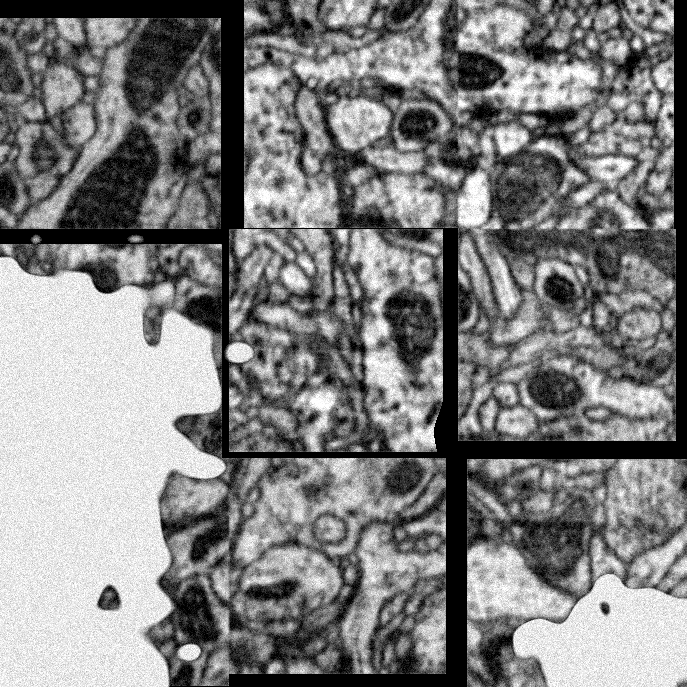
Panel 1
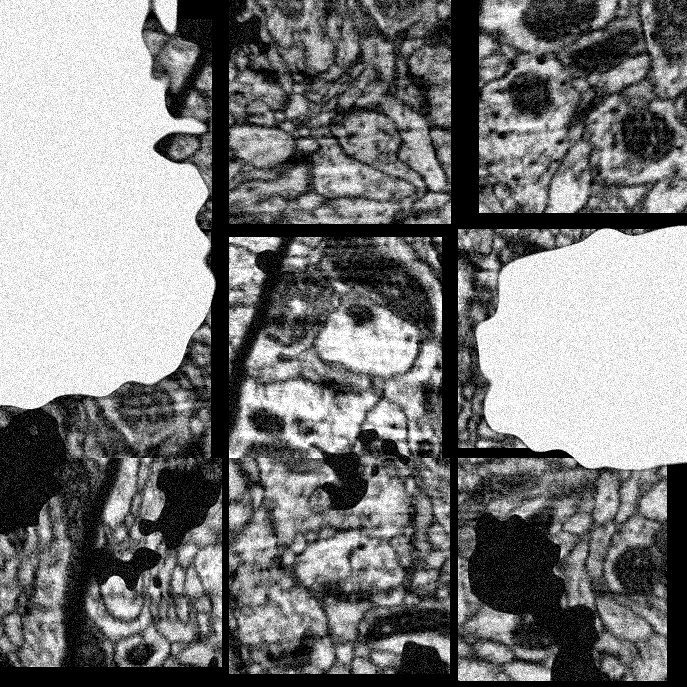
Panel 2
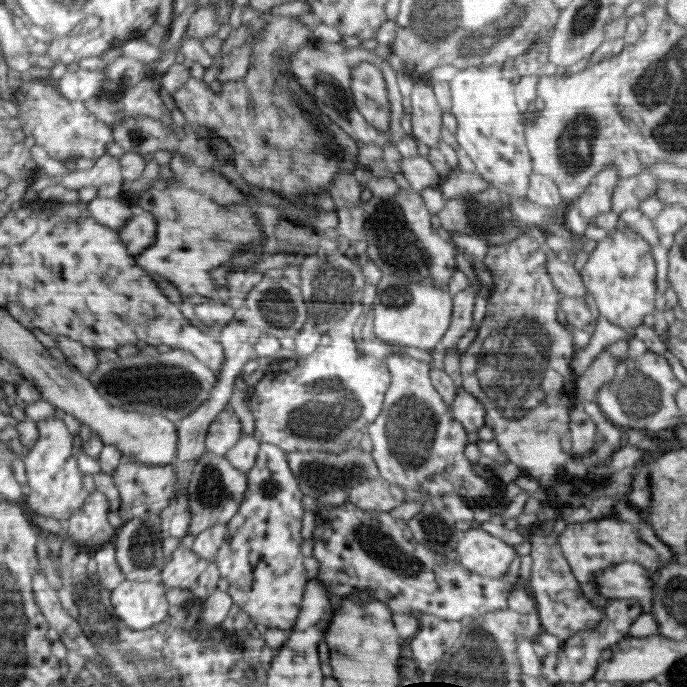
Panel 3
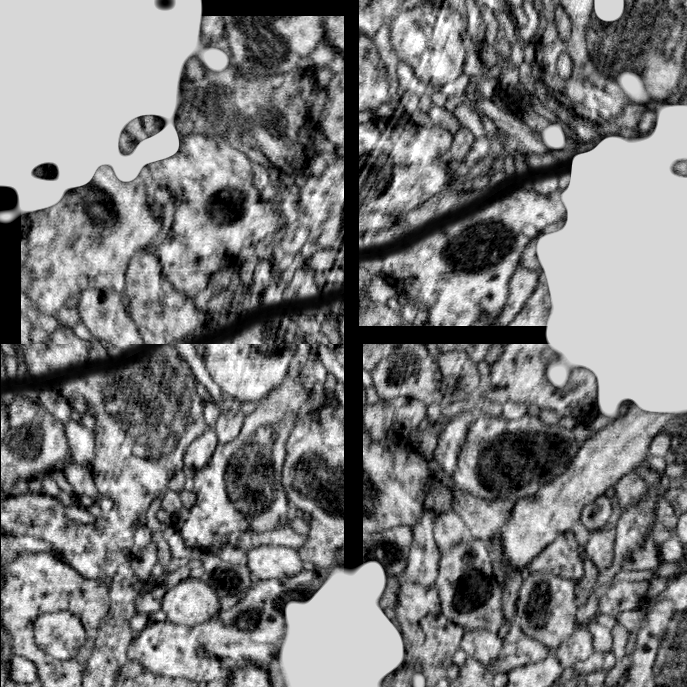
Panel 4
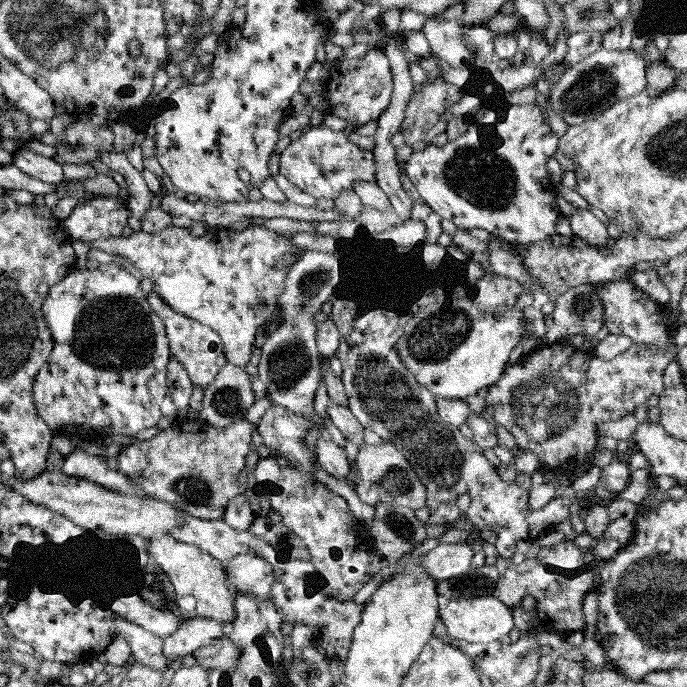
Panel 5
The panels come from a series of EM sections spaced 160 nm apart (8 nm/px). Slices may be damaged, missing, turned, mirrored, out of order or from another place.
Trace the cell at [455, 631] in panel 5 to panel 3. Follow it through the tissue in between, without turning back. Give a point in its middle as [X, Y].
[480, 553]

